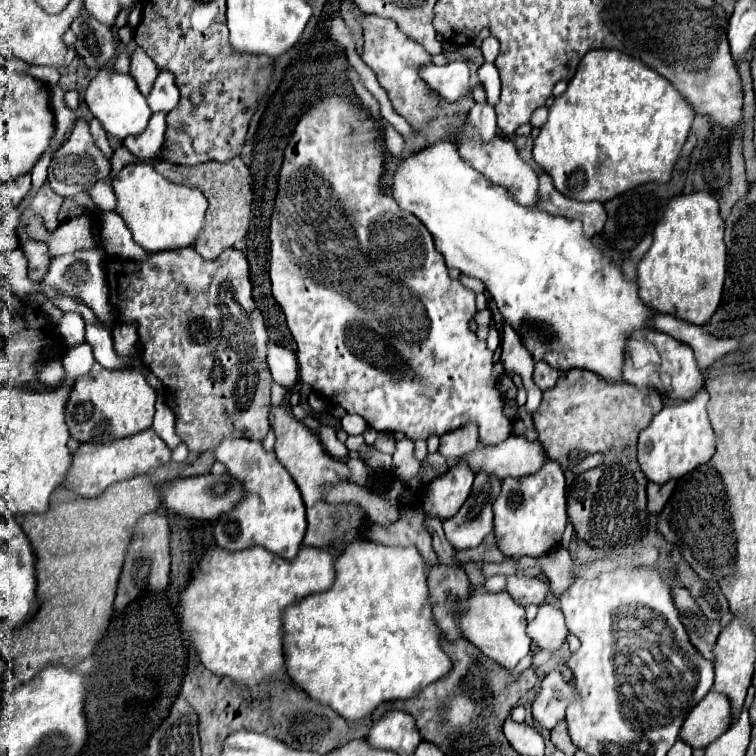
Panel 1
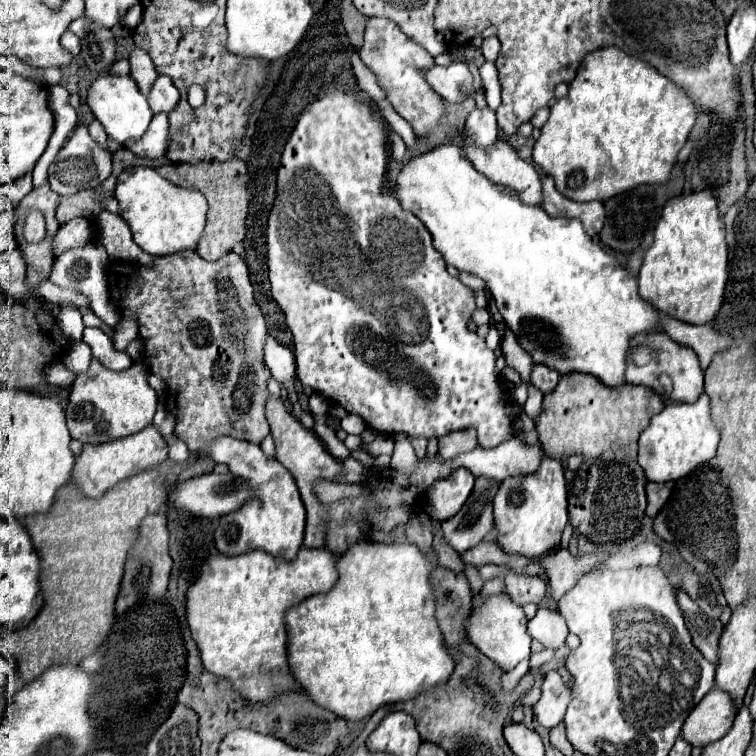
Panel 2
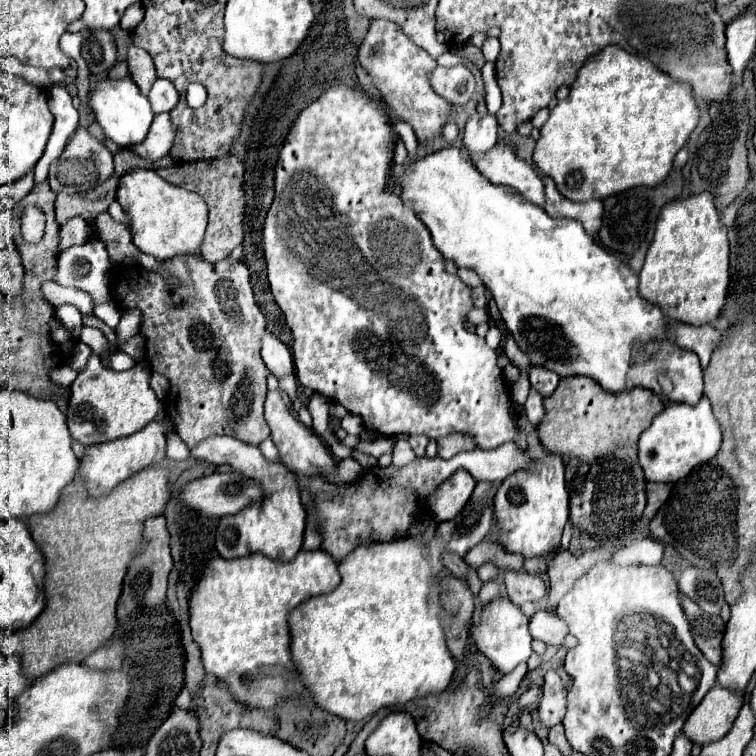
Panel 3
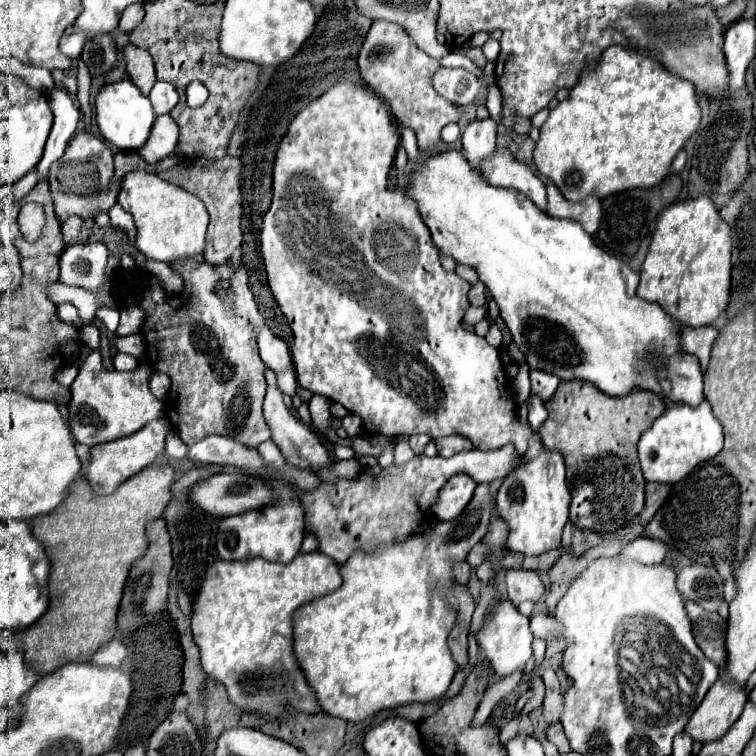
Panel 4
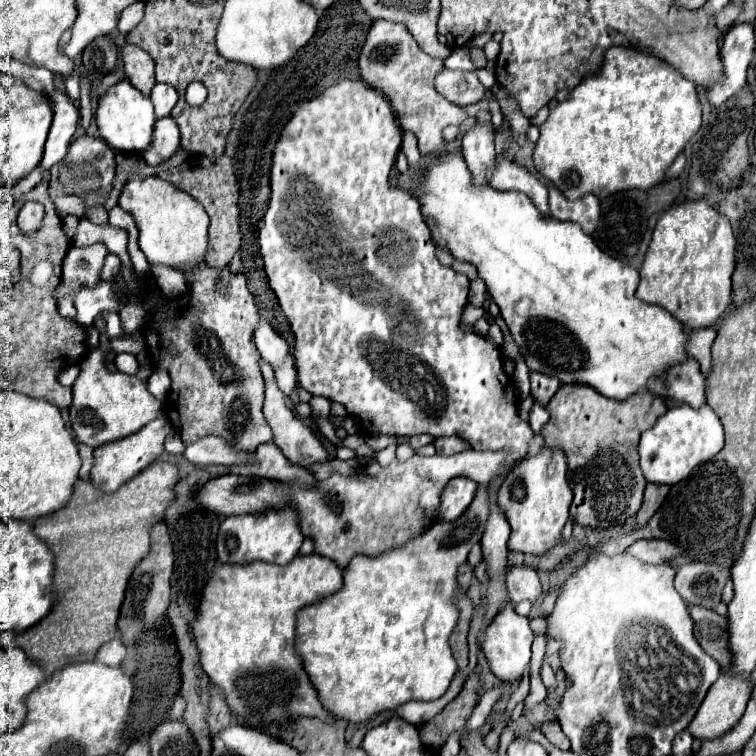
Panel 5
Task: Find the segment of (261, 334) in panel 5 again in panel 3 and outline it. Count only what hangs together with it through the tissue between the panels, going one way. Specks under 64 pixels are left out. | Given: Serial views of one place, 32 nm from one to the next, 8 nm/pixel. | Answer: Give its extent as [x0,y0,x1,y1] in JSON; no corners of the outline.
[262,330,294,378]

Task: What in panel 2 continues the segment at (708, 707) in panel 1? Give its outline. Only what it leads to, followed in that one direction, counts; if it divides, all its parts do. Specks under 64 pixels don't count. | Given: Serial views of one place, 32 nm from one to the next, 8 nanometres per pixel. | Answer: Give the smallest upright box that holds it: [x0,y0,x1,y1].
[682,688,738,746]

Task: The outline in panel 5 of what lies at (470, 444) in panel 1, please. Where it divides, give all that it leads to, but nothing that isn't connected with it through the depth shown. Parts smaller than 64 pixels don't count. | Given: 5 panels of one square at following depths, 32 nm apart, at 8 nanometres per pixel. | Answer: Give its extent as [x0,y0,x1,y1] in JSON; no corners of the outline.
[434,436,468,454]

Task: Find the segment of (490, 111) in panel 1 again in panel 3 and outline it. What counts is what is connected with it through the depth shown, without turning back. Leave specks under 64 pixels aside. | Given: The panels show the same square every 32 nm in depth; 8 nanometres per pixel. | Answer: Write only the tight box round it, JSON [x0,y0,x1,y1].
[462,114,498,156]

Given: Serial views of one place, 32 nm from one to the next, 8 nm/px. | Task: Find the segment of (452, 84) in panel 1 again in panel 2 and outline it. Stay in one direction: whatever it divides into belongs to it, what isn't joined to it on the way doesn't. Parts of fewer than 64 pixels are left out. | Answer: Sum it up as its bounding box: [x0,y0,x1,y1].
[426,62,474,102]

